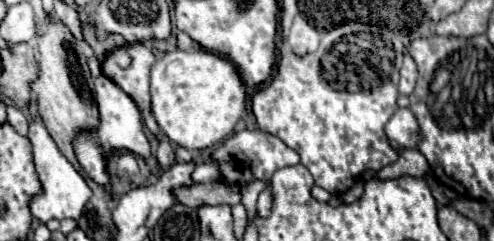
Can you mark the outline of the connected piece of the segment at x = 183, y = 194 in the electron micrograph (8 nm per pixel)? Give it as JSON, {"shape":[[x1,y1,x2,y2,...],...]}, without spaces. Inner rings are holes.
{"shape":[[222,181,216,183,194,183,192,187,180,187,176,191,176,201,188,207,198,207,198,205,236,205,240,203,240,191,232,191,228,185]]}

